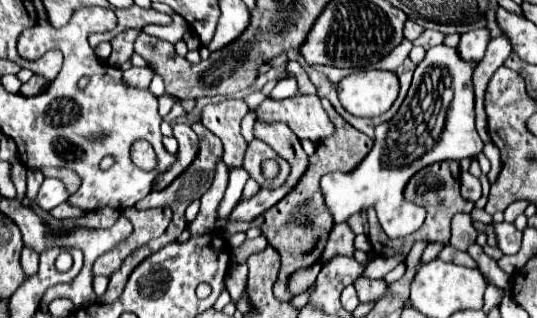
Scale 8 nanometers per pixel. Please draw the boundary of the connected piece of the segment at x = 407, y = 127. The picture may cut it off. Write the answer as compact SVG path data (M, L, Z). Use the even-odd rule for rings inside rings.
M444 43L428 49L424 61L416 67L416 77L412 87L400 107L400 111L386 123L376 127L376 141L372 151L348 173L328 173L322 177L322 193L326 207L332 213L334 223L344 223L352 215L376 209L378 221L384 233L392 239L406 237L420 229L424 223L426 211L420 205L414 205L404 199L406 183L416 175L420 169L448 161L448 159L464 159L482 153L482 139L476 131L476 113L474 113L474 85L472 73L478 61L464 61L458 55L456 47L448 47ZM428 67L448 67L452 75L452 91L454 99L444 111L444 127L440 131L432 131L432 123L412 123L412 95L416 95L416 87L424 87L424 75L428 75Z

